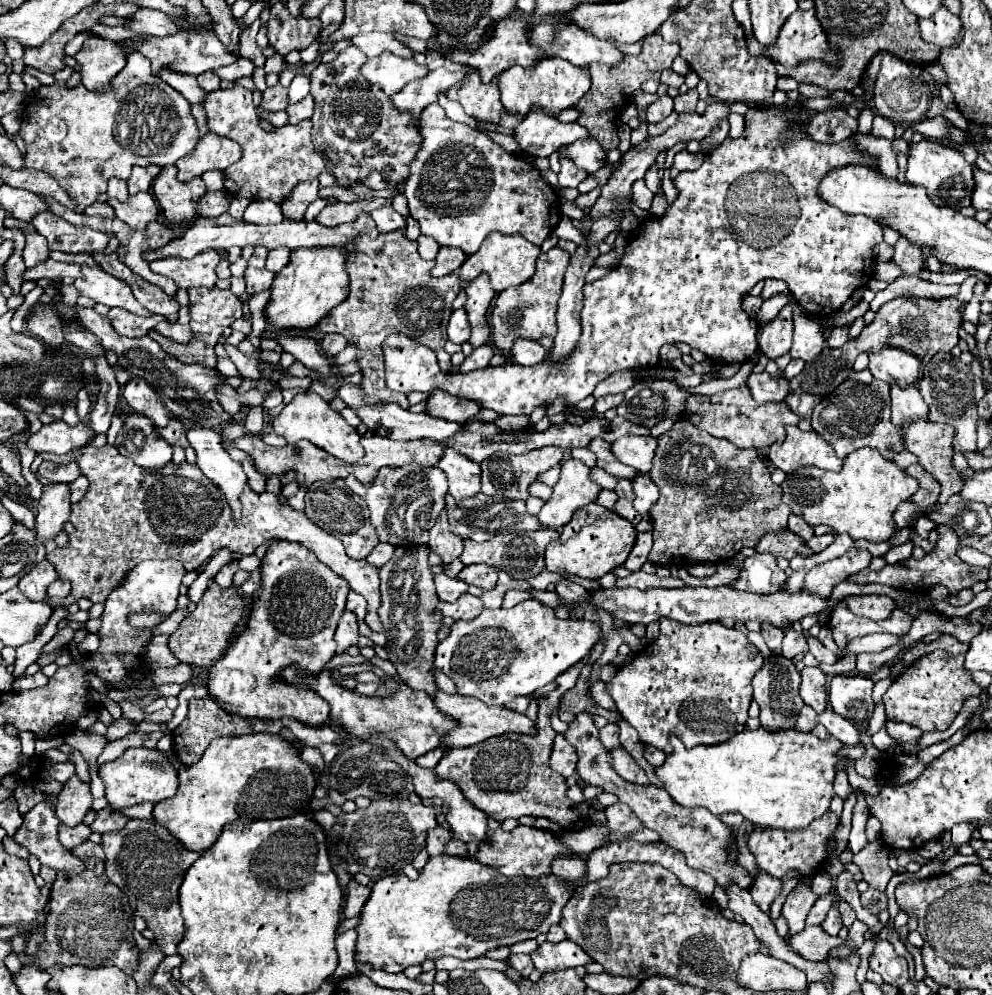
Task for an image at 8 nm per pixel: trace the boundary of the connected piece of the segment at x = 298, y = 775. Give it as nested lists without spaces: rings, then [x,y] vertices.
[[[259,732],[215,738],[197,764],[179,770],[177,794],[159,802],[153,814],[157,824],[169,828],[183,846],[203,852],[217,842],[221,830],[233,820],[253,822],[305,812],[315,788],[317,778],[313,768],[301,760],[301,750],[281,734]]]

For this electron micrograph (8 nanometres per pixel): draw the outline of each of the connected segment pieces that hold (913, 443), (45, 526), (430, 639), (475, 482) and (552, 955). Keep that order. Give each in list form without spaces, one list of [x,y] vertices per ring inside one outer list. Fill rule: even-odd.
[[[913,422],[903,426],[905,448],[919,458],[919,464],[937,478],[943,492],[939,504],[947,502],[945,498],[961,490],[959,472],[953,468],[953,428],[947,424],[935,422]]]
[[[45,484],[41,500],[37,504],[37,538],[47,542],[55,538],[71,514],[69,484]]]
[[[397,546],[393,558],[379,570],[379,618],[387,636],[385,650],[389,654],[389,660],[395,664],[401,680],[413,690],[423,690],[429,696],[435,696],[439,688],[433,674],[433,654],[439,642],[437,632],[443,626],[443,620],[437,612],[439,600],[429,568],[431,564],[427,562],[427,546]]]
[[[449,448],[441,462],[437,464],[449,480],[449,494],[461,502],[465,498],[473,498],[481,492],[481,466],[469,462],[463,454]]]
[[[563,940],[559,944],[543,942],[531,954],[531,958],[533,958],[535,968],[541,974],[545,974],[545,972],[559,972],[559,970],[567,970],[567,968],[577,968],[577,966],[587,966],[589,962],[593,962],[589,958],[589,954],[585,954],[571,940]]]

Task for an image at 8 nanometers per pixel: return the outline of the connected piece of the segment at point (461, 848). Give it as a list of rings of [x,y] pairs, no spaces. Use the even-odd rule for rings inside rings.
[[[449,830],[449,846],[445,846],[443,854],[447,854],[447,856],[467,856],[467,846],[461,840],[457,840]]]

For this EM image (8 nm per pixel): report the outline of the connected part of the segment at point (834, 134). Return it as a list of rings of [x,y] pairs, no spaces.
[[[835,108],[813,114],[805,124],[805,130],[815,142],[835,144],[857,132],[857,120],[851,118],[843,108]]]

